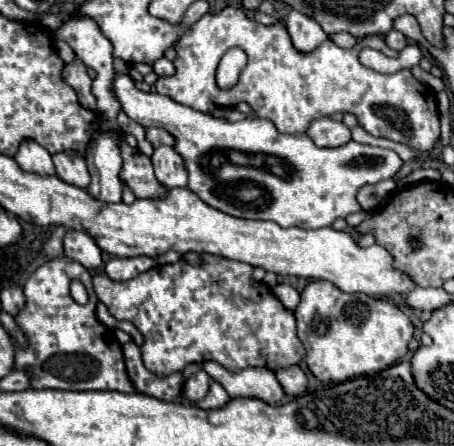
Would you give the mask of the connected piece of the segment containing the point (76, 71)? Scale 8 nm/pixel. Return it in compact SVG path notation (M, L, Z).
M75 57L71 63L67 63L63 67L63 79L65 79L65 83L69 83L77 91L77 97L83 107L95 109L95 95L91 91L93 81L87 75L87 67L79 57Z

